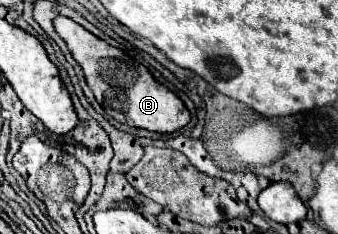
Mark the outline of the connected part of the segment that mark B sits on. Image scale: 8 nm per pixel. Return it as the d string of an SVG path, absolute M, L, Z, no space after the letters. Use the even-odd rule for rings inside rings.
M57 16L53 24L57 34L65 40L67 48L71 50L73 58L81 64L85 72L85 80L93 90L97 102L105 108L105 112L113 120L127 126L143 128L149 132L159 132L159 134L173 134L191 120L191 114L183 104L183 100L175 96L169 88L159 84L143 64L137 64L135 60L131 60L131 66L129 66L127 54L109 46L105 40L97 38L95 34L91 34L89 30L85 30L83 26L79 26L77 22L65 16ZM129 68L131 68L131 76L127 76Z

